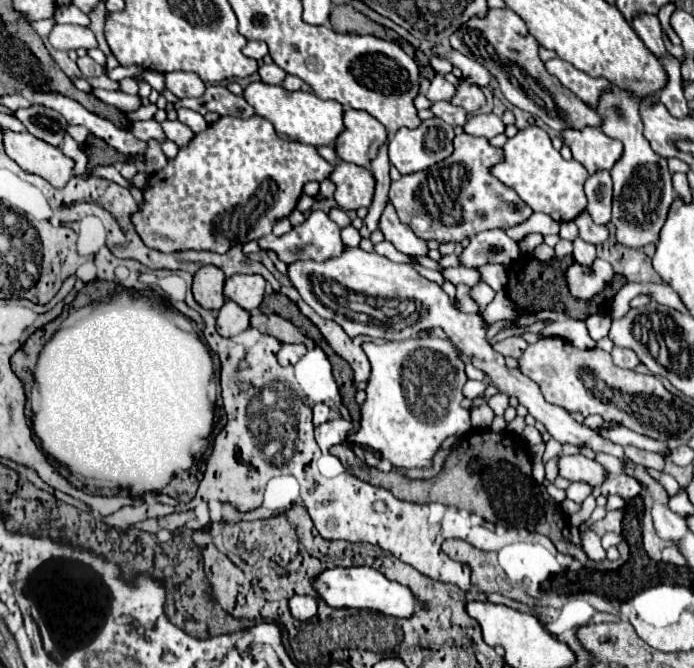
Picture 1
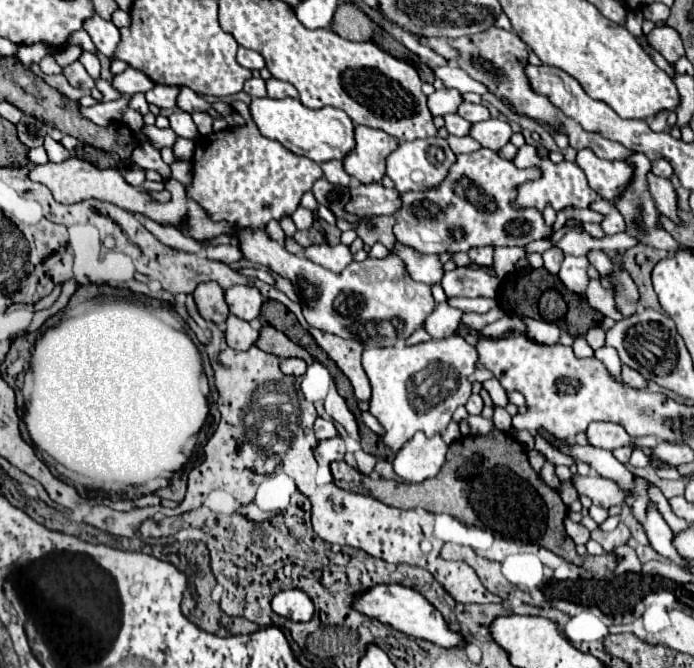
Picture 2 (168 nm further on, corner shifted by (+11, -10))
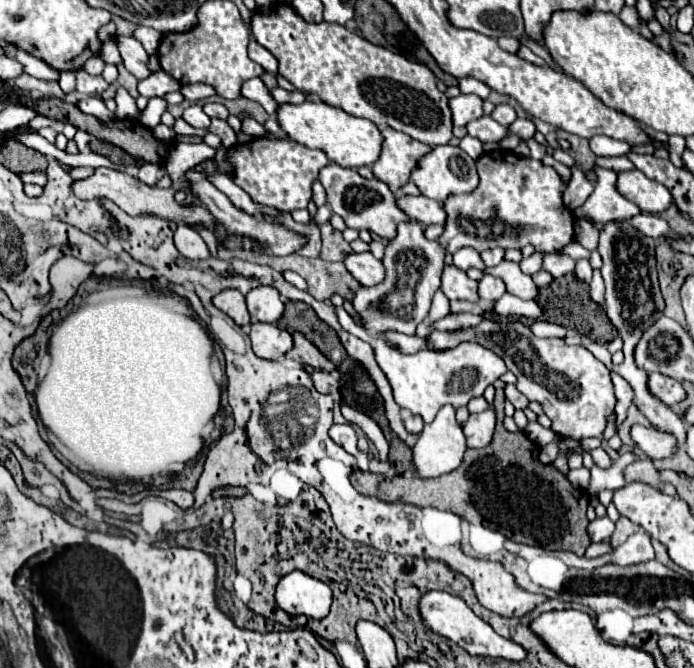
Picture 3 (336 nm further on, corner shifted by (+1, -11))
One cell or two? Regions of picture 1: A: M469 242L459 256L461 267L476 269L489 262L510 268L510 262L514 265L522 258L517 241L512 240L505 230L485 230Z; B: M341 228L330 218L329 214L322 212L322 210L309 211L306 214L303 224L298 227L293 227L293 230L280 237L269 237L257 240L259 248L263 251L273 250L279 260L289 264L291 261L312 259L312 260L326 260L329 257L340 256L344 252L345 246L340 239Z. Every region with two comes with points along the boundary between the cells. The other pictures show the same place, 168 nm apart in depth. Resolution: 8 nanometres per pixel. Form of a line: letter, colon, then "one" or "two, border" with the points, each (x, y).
A: one
B: one

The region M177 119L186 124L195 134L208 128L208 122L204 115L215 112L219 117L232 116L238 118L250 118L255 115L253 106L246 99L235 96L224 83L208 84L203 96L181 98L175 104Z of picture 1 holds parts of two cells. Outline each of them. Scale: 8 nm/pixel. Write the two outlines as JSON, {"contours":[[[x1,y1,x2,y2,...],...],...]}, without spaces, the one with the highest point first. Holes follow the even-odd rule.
{"contours":[[[224,83,208,84,203,96,179,99,175,104,177,108,188,108,203,115,215,112,219,117,250,118,255,115,254,107,242,95,235,96,228,91]],[[177,108,177,119,182,124,186,124,195,134,203,132,209,125,203,114,188,108]]]}

